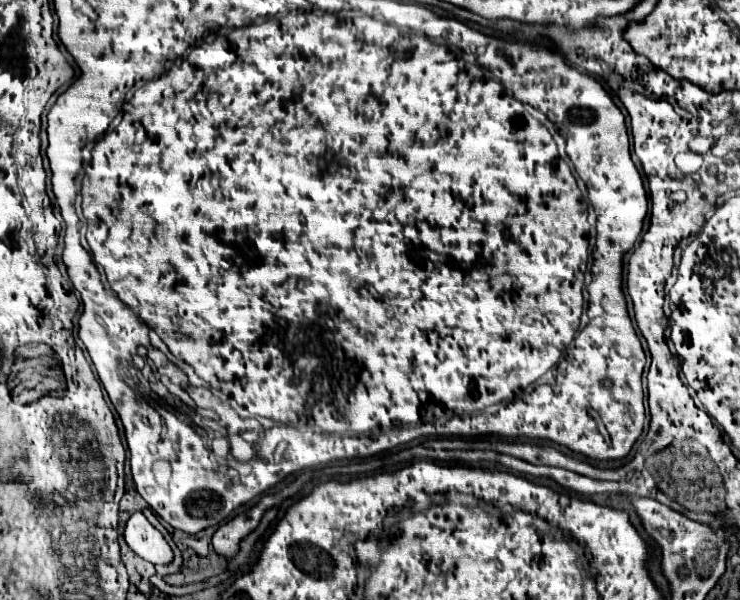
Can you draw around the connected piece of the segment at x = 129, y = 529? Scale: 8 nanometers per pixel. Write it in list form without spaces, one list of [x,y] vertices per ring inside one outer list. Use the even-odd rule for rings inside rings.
[[[141,511],[133,513],[127,521],[125,541],[139,557],[151,561],[153,565],[167,565],[173,561],[171,547],[165,543],[163,535],[147,521],[147,517]]]

